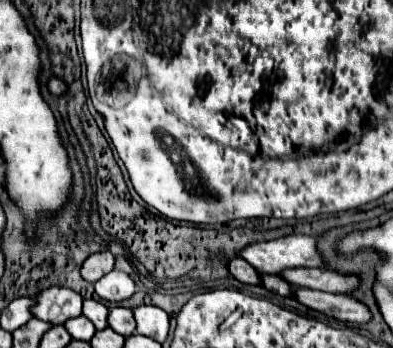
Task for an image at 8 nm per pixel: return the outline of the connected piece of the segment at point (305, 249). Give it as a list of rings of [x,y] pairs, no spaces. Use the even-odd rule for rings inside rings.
[[[298,234],[250,244],[240,250],[240,256],[258,268],[260,274],[278,274],[288,268],[326,268],[318,252],[318,240]]]

